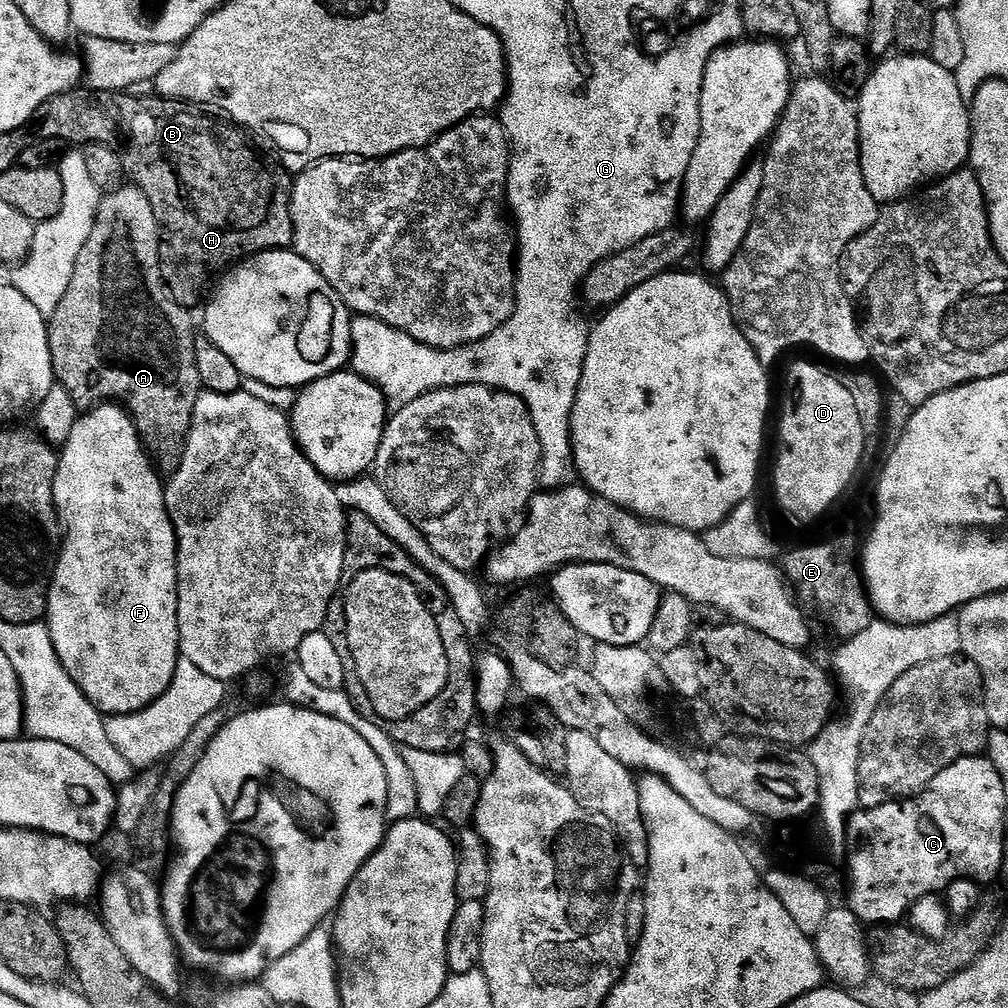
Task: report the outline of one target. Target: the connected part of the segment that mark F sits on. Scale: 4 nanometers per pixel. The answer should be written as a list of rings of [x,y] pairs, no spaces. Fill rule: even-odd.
[[[105,402],[105,403],[103,403],[103,404],[101,404],[101,405],[99,405],[99,406],[96,406],[96,407],[93,407],[93,408],[92,408],[92,409],[91,409],[91,410],[88,410],[88,411],[85,411],[85,412],[84,412],[84,413],[83,413],[83,415],[81,415],[81,416],[80,416],[80,417],[79,417],[79,419],[77,419],[77,422],[76,422],[76,424],[75,424],[75,425],[74,425],[74,426],[73,426],[73,429],[72,429],[72,430],[70,430],[70,432],[69,432],[69,438],[68,438],[68,440],[67,440],[67,441],[65,441],[65,443],[64,443],[64,444],[63,444],[63,445],[62,445],[62,447],[61,447],[61,448],[60,448],[60,449],[59,449],[59,452],[60,452],[60,461],[58,461],[58,462],[57,462],[57,464],[56,464],[56,477],[54,477],[54,478],[53,478],[53,480],[52,480],[52,500],[53,500],[53,502],[54,502],[54,503],[56,503],[56,512],[57,512],[57,514],[58,514],[58,515],[60,515],[60,516],[61,516],[61,520],[60,520],[60,524],[61,524],[61,526],[62,526],[62,527],[64,527],[64,541],[62,541],[62,542],[61,542],[61,544],[60,544],[60,557],[58,557],[58,558],[57,558],[57,560],[56,560],[56,569],[54,569],[54,570],[53,570],[53,572],[52,572],[52,585],[50,585],[50,586],[49,586],[49,588],[48,588],[48,620],[47,620],[47,619],[46,619],[46,627],[47,627],[47,631],[48,631],[48,636],[49,636],[49,638],[50,638],[50,639],[51,639],[51,640],[52,640],[52,646],[53,646],[53,650],[54,650],[54,651],[55,651],[55,652],[56,652],[56,657],[57,657],[57,659],[58,659],[58,660],[59,660],[59,661],[60,661],[60,664],[61,664],[61,666],[62,666],[62,667],[63,667],[63,668],[64,668],[64,670],[65,670],[65,671],[67,671],[67,672],[68,672],[68,676],[69,676],[69,678],[71,678],[71,679],[72,679],[72,681],[73,681],[73,683],[74,683],[74,684],[75,684],[75,685],[76,685],[76,687],[77,687],[77,689],[78,689],[78,691],[79,691],[79,692],[80,692],[80,693],[81,693],[81,695],[82,695],[82,696],[83,696],[83,697],[84,697],[84,699],[85,699],[85,700],[86,700],[86,701],[87,701],[87,702],[88,702],[88,704],[90,704],[90,705],[91,705],[91,706],[92,706],[92,707],[93,707],[93,708],[95,708],[95,709],[96,709],[96,711],[97,711],[97,712],[98,712],[98,713],[101,713],[101,714],[107,714],[107,715],[108,715],[108,716],[116,716],[116,715],[128,715],[128,714],[130,714],[130,713],[131,713],[131,712],[136,712],[136,711],[142,711],[142,710],[143,710],[143,709],[144,709],[144,708],[145,708],[145,707],[147,707],[147,705],[148,705],[148,704],[151,704],[151,703],[152,703],[152,701],[153,701],[153,700],[154,700],[154,699],[156,699],[156,697],[158,697],[158,696],[160,696],[160,695],[161,695],[161,694],[162,694],[162,693],[163,693],[163,692],[164,692],[164,691],[165,691],[165,690],[166,690],[166,689],[167,689],[167,688],[168,688],[168,686],[169,686],[169,684],[171,684],[171,680],[172,680],[172,675],[174,675],[174,673],[175,673],[175,671],[176,671],[176,668],[177,668],[177,665],[178,665],[178,637],[177,637],[177,634],[176,634],[176,609],[175,609],[175,607],[174,607],[174,593],[175,593],[175,590],[176,590],[176,563],[175,563],[175,561],[174,561],[174,552],[173,552],[173,549],[172,549],[172,548],[171,548],[171,547],[170,547],[170,544],[169,544],[169,541],[168,541],[168,544],[167,544],[167,542],[166,542],[166,541],[164,541],[164,528],[165,528],[165,532],[166,532],[166,525],[167,525],[167,524],[168,524],[168,513],[167,513],[167,512],[165,512],[165,510],[164,510],[164,490],[165,490],[165,485],[164,485],[164,484],[163,484],[163,483],[162,483],[162,480],[159,480],[159,478],[158,478],[158,477],[156,477],[156,476],[144,476],[144,467],[146,467],[146,466],[147,466],[147,464],[148,464],[148,460],[149,460],[149,457],[148,457],[148,456],[147,456],[147,455],[146,455],[146,452],[145,452],[145,449],[144,449],[144,448],[143,448],[143,447],[142,447],[142,445],[141,445],[141,443],[140,443],[140,437],[139,437],[139,436],[137,436],[137,434],[136,434],[136,425],[135,425],[135,424],[133,424],[133,422],[132,422],[132,420],[131,420],[131,417],[130,417],[130,416],[129,416],[129,415],[128,415],[128,413],[127,413],[127,411],[125,411],[125,409],[124,409],[124,408],[123,408],[123,407],[120,407],[120,406],[117,406],[117,405],[116,405],[116,404],[115,404],[115,403],[112,403],[112,402]]]

